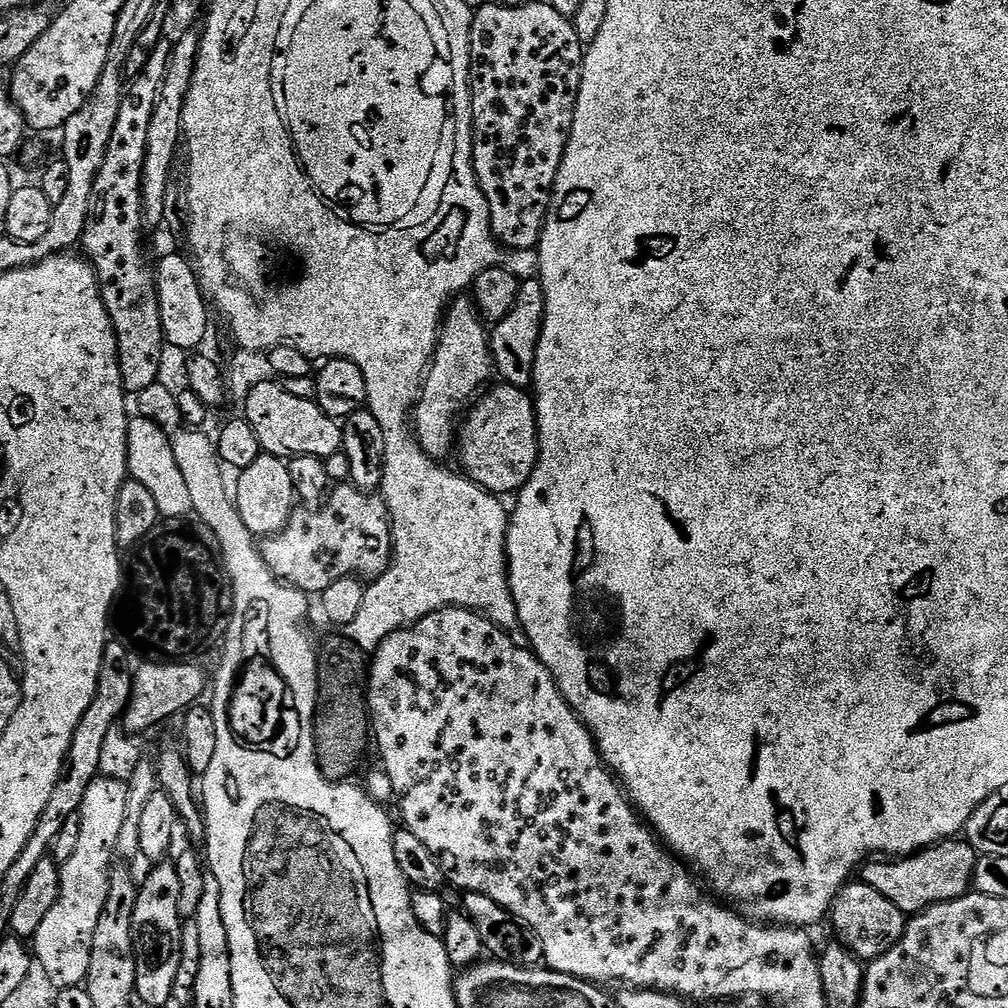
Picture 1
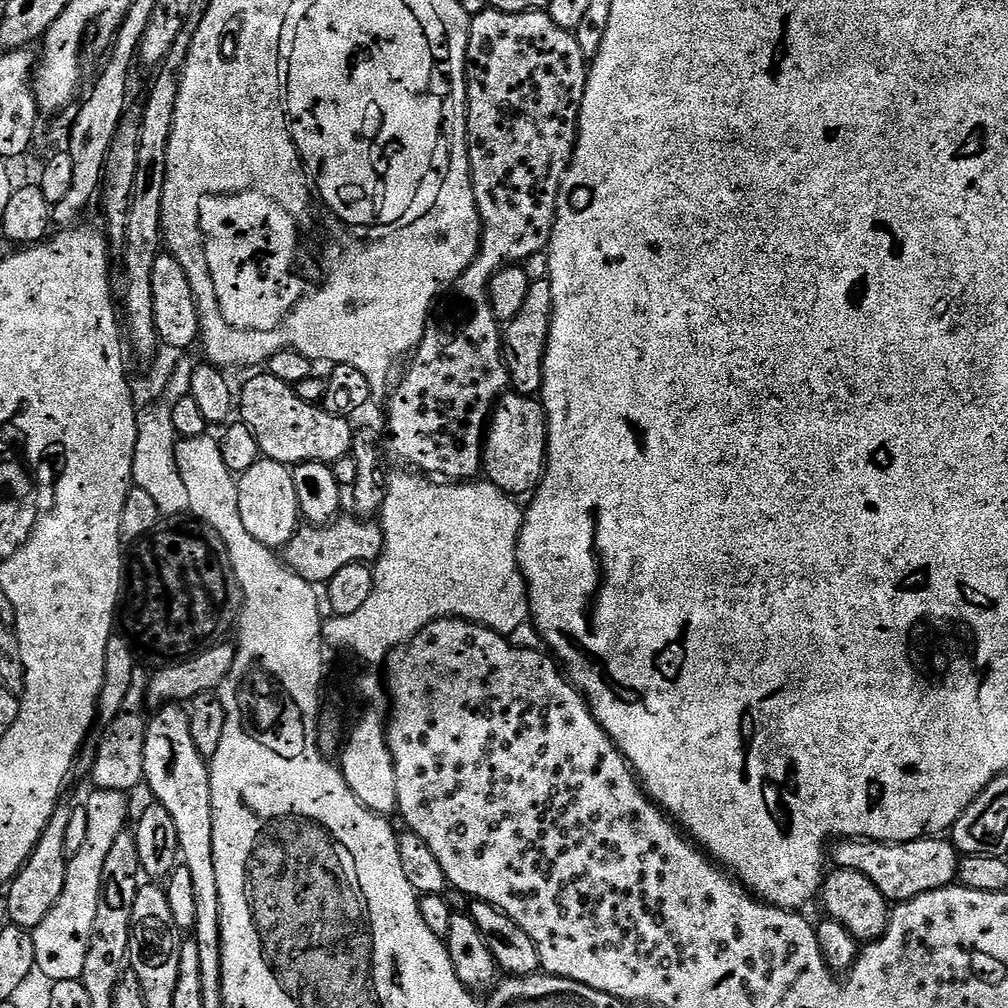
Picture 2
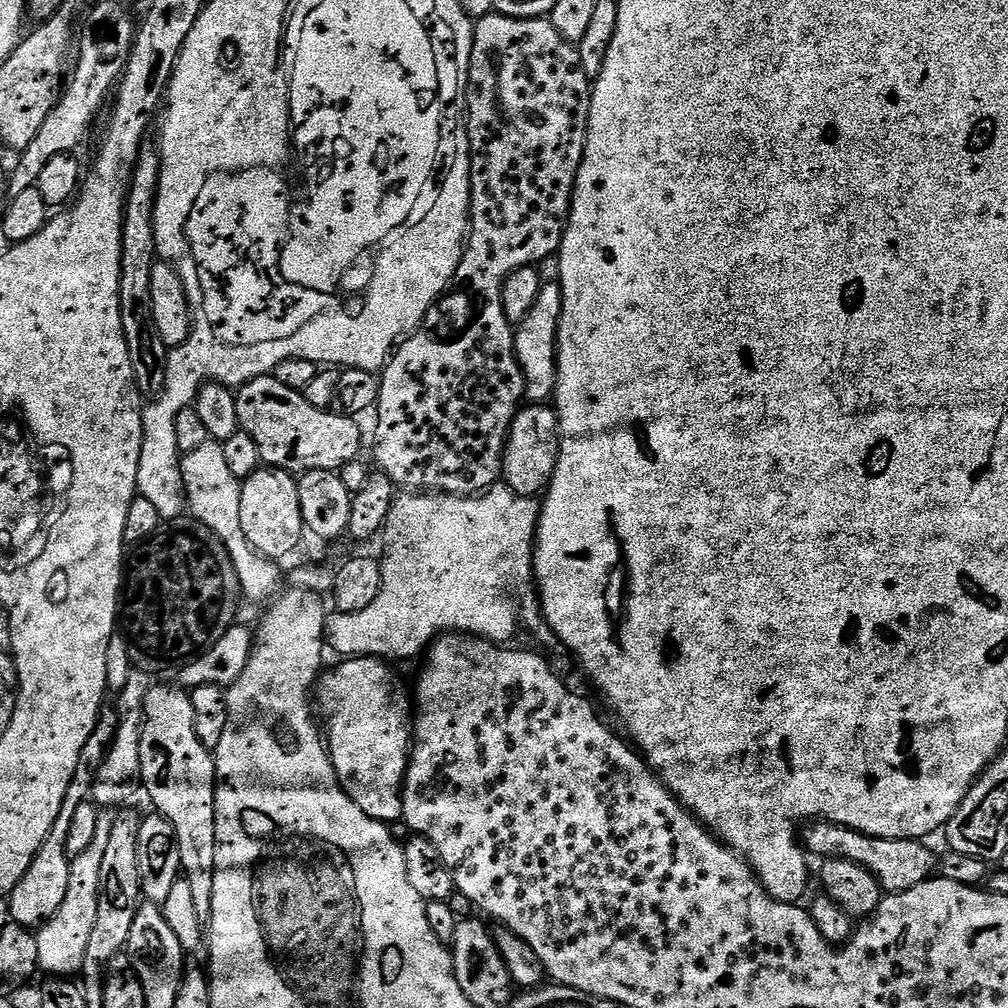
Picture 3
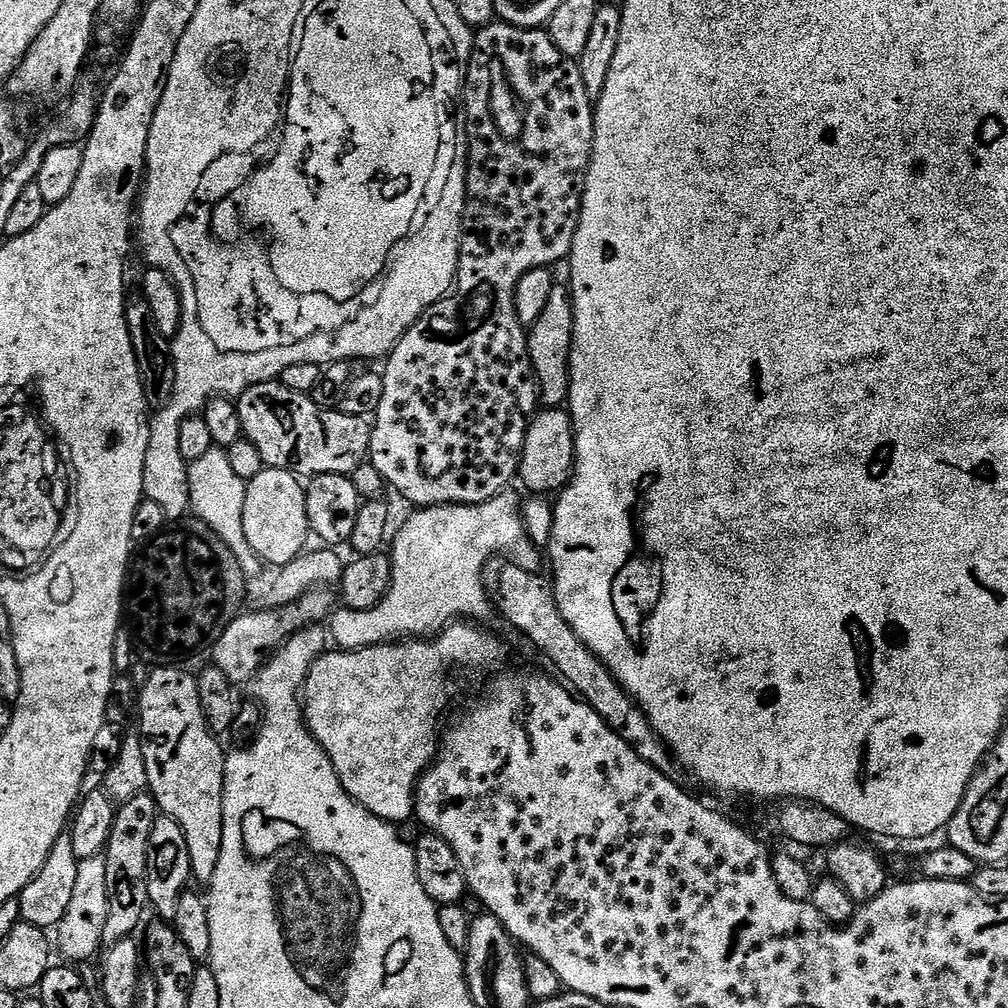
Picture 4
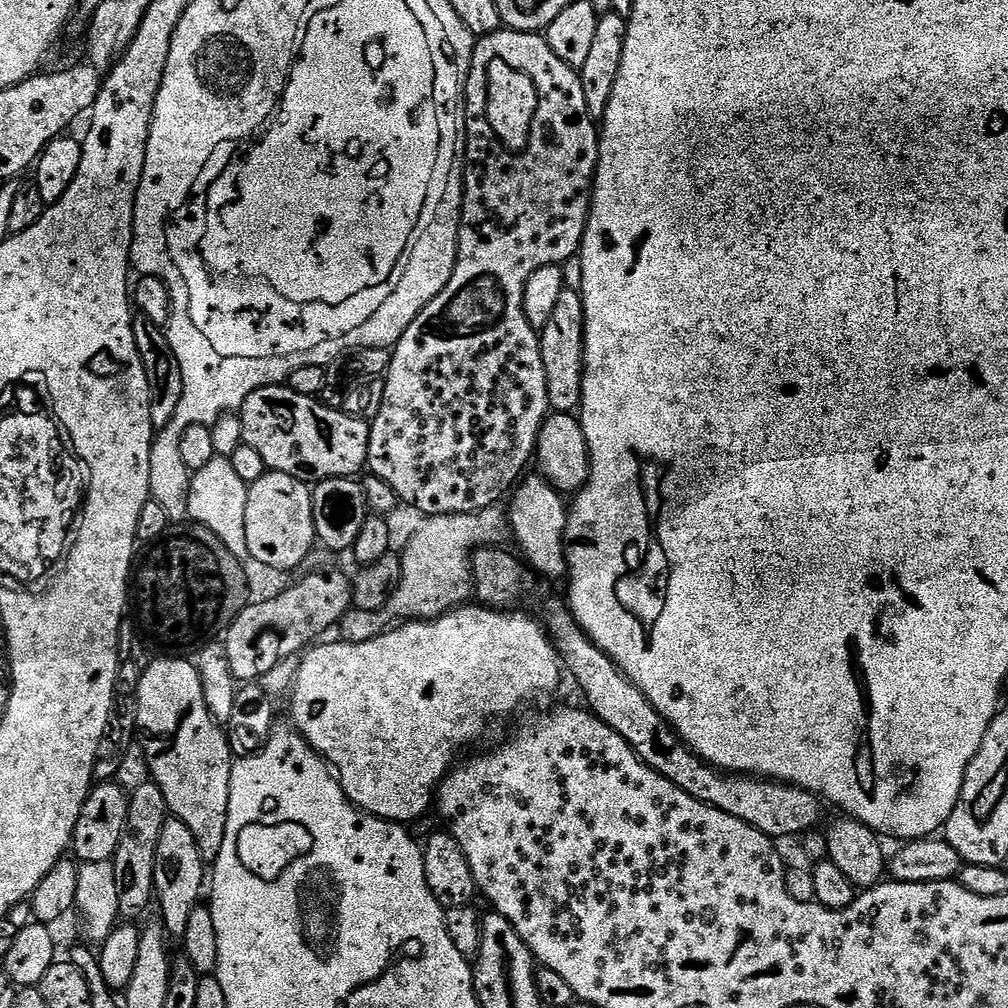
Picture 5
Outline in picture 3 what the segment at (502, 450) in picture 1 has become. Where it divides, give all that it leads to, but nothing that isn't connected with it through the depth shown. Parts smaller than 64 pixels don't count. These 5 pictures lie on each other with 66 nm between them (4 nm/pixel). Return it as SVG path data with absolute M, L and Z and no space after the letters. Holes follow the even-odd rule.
M528 404L521 407L508 431L508 444L504 447L503 483L519 496L539 497L552 481L559 453L560 423L555 407L548 404Z

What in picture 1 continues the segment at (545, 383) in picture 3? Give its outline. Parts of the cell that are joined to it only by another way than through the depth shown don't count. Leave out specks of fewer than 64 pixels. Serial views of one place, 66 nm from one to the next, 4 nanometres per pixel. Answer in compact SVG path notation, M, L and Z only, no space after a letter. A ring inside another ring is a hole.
M539 279L521 280L517 298L513 308L500 321L490 328L492 341L492 362L499 379L505 384L513 384L515 388L531 389L534 374L534 358L538 350L538 338L542 334L544 315L546 314L546 298Z

